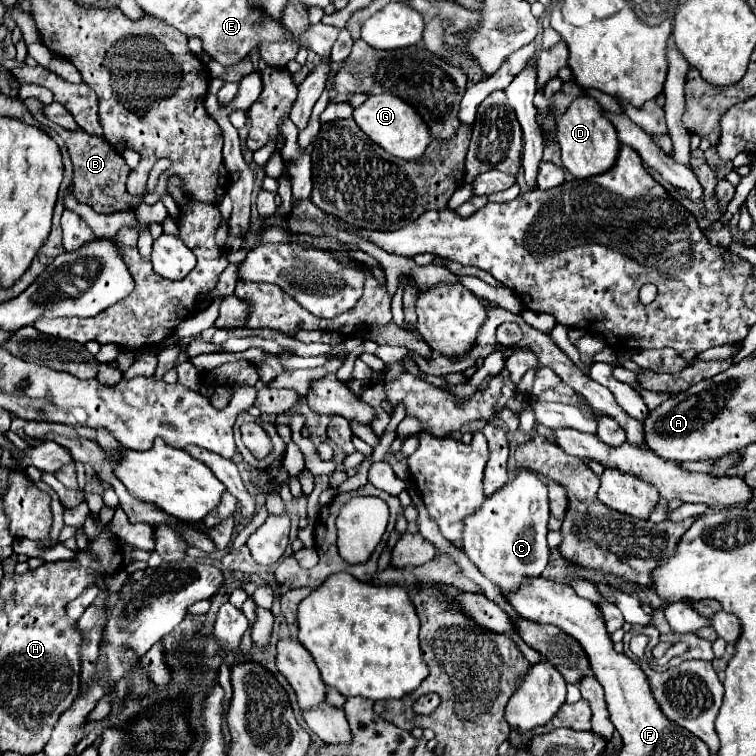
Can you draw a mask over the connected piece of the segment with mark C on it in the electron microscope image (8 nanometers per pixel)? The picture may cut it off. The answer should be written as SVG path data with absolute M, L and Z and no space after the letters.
M520 471L504 489L464 521L464 553L500 589L516 589L520 581L538 577L548 565L548 489L532 471Z

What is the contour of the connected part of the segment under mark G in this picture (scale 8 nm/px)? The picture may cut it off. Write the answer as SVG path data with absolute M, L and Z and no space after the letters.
M390 93L370 95L360 107L354 109L352 119L376 145L400 159L418 159L432 141L430 131L426 123L420 119L420 115L416 115L416 111L406 101L400 101L396 95Z

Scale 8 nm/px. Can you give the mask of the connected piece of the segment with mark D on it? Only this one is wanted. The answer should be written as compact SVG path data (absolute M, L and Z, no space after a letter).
M588 95L574 99L568 111L556 121L558 121L558 143L562 149L562 165L576 179L594 177L606 173L606 169L612 169L620 151L620 143L614 125L610 125L610 121L604 119L604 115L600 113L600 103L596 99Z

